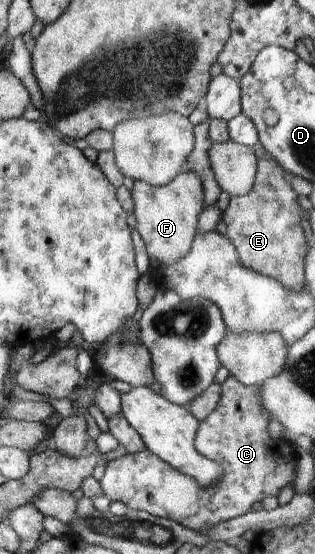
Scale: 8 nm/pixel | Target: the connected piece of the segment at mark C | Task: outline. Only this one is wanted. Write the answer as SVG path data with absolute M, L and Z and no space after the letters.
M229 375L221 384L221 397L216 408L199 422L194 448L202 456L216 461L222 469L221 479L211 487L204 488L191 476L182 474L167 462L158 458L150 450L144 449L136 454L127 453L111 460L103 472L101 484L103 494L111 501L120 501L134 508L146 510L154 516L176 521L186 528L205 533L219 522L224 522L251 511L252 504L261 501L266 496L278 496L279 492L294 483L296 472L297 446L292 442L274 439L268 430L272 420L271 414L263 407L262 386L246 386L239 383L234 376Z

